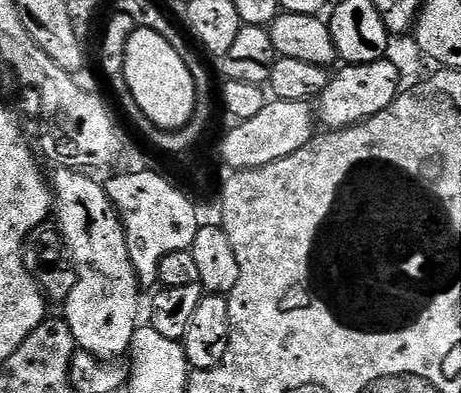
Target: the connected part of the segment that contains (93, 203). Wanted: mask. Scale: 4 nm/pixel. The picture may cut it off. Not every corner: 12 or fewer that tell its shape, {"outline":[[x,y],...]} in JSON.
{"outline":[[50,175],[80,351],[130,351],[141,283],[106,189]]}

